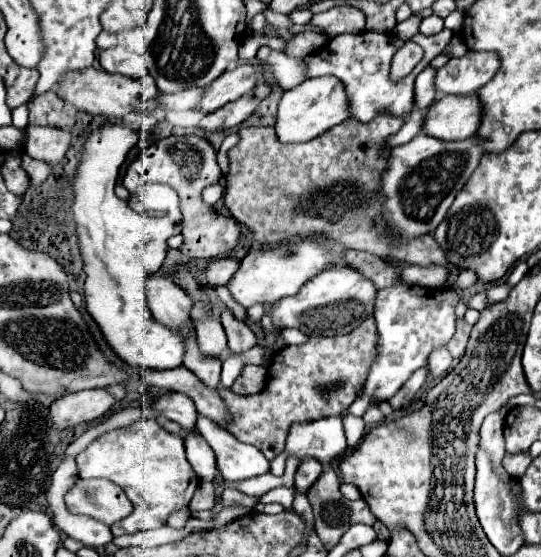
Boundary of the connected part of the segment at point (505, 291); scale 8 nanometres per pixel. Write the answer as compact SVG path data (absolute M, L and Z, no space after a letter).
M501 282L501 284L491 286L491 288L487 290L487 296L489 296L487 306L489 306L489 304L495 304L495 302L505 300L505 298L509 296L509 292L511 292L511 290L513 290L513 286L511 286L511 284L507 284L507 282Z

